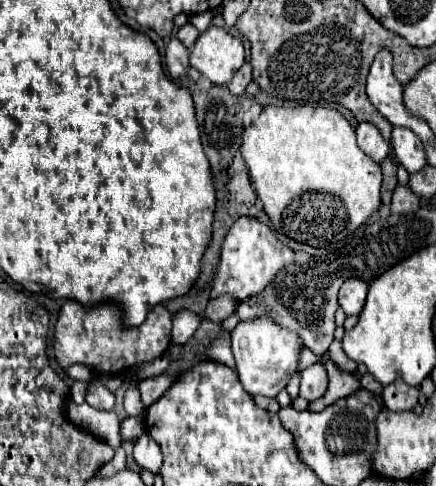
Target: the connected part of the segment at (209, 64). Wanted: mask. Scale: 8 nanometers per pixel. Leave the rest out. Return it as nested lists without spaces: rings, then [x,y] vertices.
[[[210,26],[190,48],[190,66],[216,86],[226,86],[244,64],[244,46],[228,30]]]

